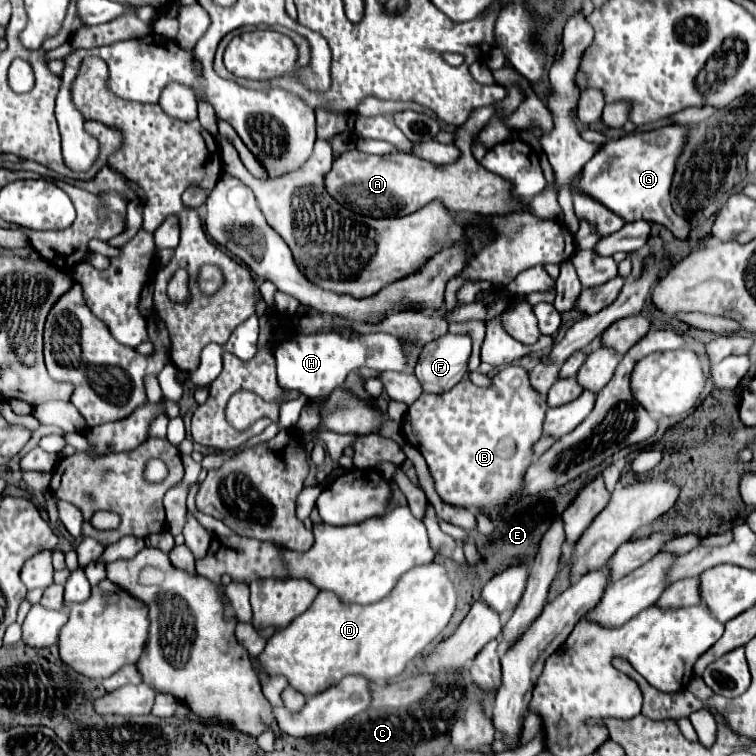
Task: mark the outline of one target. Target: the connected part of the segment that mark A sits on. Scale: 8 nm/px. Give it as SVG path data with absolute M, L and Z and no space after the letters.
M493 105L475 109L458 131L454 145L461 150L460 159L452 165L434 165L420 157L408 153L388 153L388 155L368 155L358 149L338 155L332 169L324 177L326 191L350 211L366 217L404 217L410 215L430 201L442 201L448 211L456 213L486 213L486 215L506 215L520 211L524 207L522 199L512 199L510 183L502 177L486 171L471 151L471 144L483 127L495 114Z

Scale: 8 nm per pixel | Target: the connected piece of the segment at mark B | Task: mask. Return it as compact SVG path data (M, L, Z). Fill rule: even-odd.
M506 365L494 375L490 387L476 387L470 379L464 379L452 391L440 395L422 393L402 419L402 435L406 443L414 443L426 459L436 491L446 503L486 513L490 513L490 509L502 511L508 505L508 497L514 497L522 487L522 475L532 461L532 447L542 435L546 409L546 397L530 385L528 371L518 365Z

